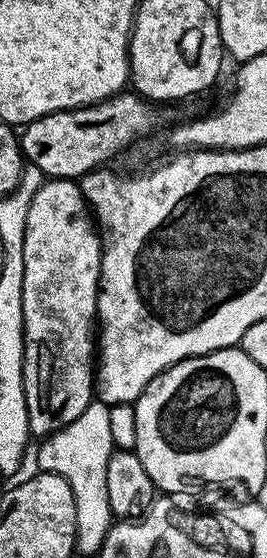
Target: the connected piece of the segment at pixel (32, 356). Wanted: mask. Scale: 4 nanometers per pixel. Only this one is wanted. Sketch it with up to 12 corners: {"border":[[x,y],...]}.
{"border":[[81,183],[24,226],[24,394],[34,438],[96,392],[102,241]]}

